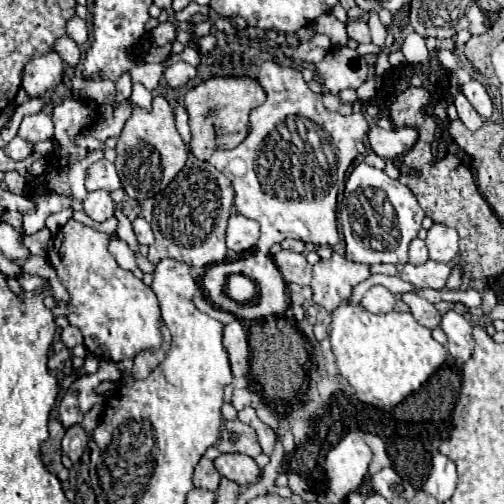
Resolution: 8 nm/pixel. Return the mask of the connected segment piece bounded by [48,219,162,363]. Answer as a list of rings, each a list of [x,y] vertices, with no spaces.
[[[70,219],[54,235],[48,261],[70,293],[72,313],[68,321],[82,331],[86,349],[98,359],[118,363],[128,357],[132,359],[144,349],[158,349],[162,343],[158,329],[162,319],[154,291],[116,263],[114,255],[108,251],[108,243],[110,235]]]

